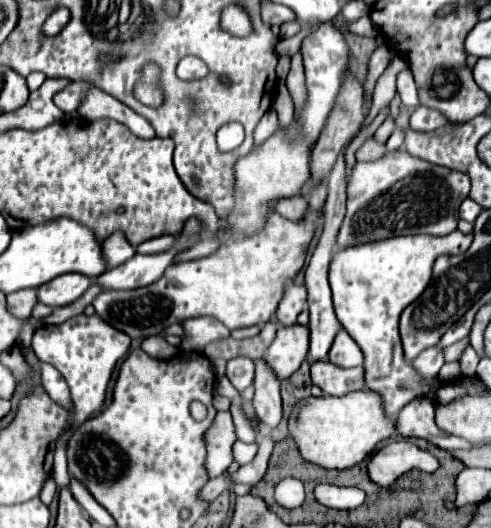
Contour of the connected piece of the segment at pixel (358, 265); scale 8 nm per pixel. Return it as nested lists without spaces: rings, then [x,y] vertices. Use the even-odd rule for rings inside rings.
[[[458,229],[444,237],[414,235],[392,237],[388,241],[376,241],[338,251],[330,263],[330,287],[334,299],[334,311],[348,335],[360,345],[364,355],[366,387],[380,393],[384,409],[396,415],[420,393],[430,393],[430,385],[418,375],[418,371],[406,363],[402,341],[398,335],[398,319],[402,309],[416,301],[426,289],[432,277],[432,265],[438,255],[458,255],[472,243],[472,235],[464,235]]]

